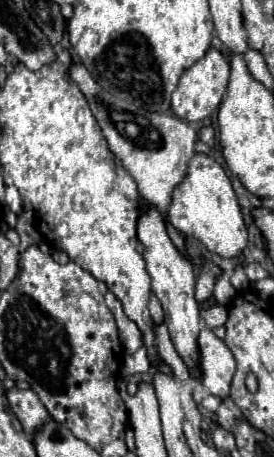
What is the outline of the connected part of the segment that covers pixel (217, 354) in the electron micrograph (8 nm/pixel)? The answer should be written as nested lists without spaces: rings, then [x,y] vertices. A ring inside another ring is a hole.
[[[210,327],[202,329],[198,337],[200,345],[200,383],[206,393],[216,397],[228,397],[232,375],[236,371],[236,361],[232,351],[222,339],[218,339]]]

